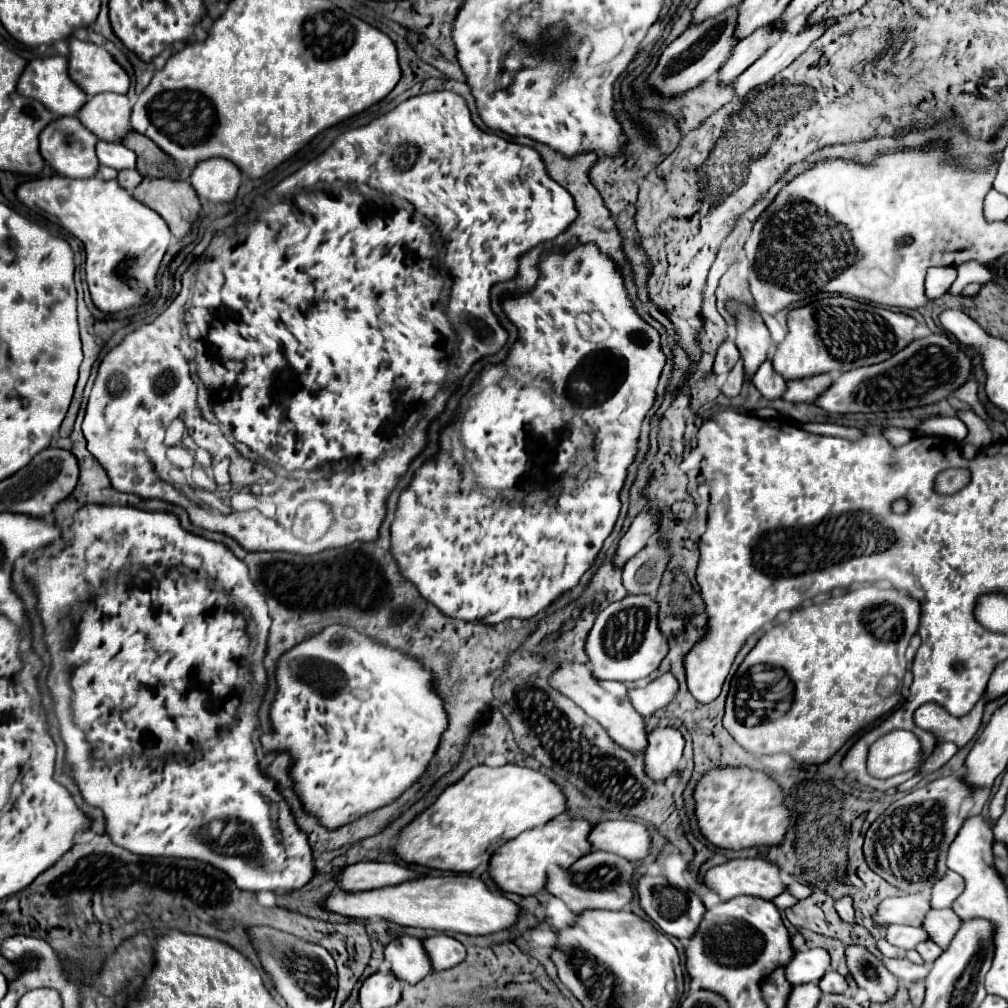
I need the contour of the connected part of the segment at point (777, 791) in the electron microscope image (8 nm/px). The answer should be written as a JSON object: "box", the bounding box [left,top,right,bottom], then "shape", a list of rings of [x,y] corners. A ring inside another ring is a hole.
{"box":[694,767,790,851],"shape":[[[748,767],[712,769],[696,783],[694,803],[700,833],[720,849],[740,851],[782,845],[790,827],[790,811],[784,805],[782,787],[764,771]]]}

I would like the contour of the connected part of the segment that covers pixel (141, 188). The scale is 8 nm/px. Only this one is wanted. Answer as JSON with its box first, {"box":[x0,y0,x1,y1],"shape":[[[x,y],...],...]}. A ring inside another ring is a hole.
{"box":[132,177,200,239],"shape":[[[144,177],[132,195],[158,211],[176,239],[184,237],[200,213],[196,191],[186,181]]]}

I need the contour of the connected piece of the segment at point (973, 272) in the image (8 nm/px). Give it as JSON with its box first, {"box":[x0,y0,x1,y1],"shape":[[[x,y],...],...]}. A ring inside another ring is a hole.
{"box":[948,263,994,295],"shape":[[[966,263],[958,267],[958,279],[952,283],[952,287],[948,289],[950,295],[960,295],[960,291],[966,287],[966,283],[974,283],[974,281],[992,281],[994,273],[988,269],[982,269],[982,265],[976,263]]]}

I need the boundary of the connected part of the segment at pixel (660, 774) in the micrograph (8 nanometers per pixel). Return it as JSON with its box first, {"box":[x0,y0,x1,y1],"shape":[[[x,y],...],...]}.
{"box":[644,727,684,783],"shape":[[[658,727],[648,737],[644,753],[644,773],[654,783],[664,783],[670,773],[678,771],[682,761],[684,737],[674,727]]]}

